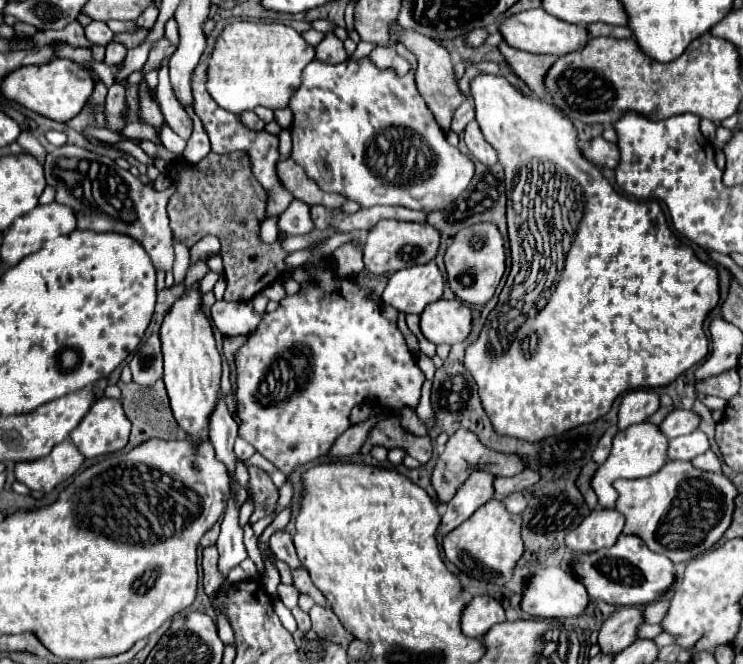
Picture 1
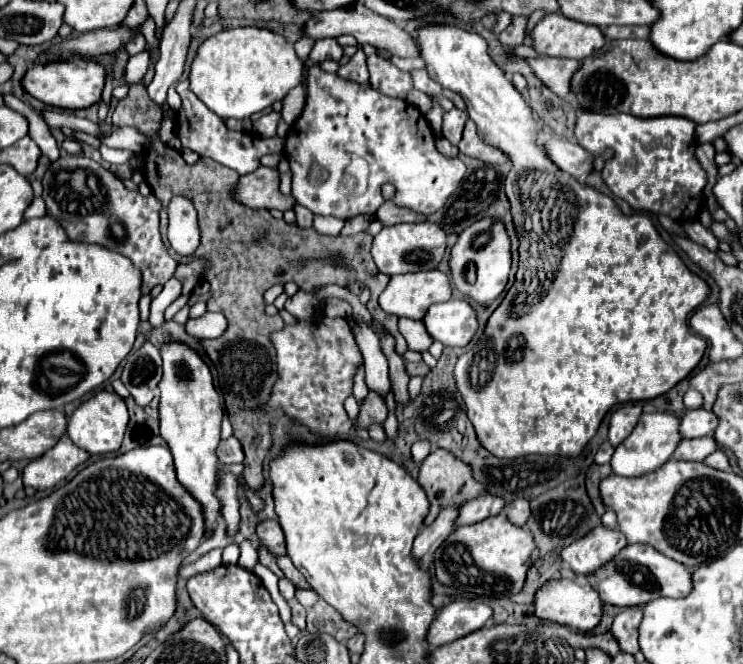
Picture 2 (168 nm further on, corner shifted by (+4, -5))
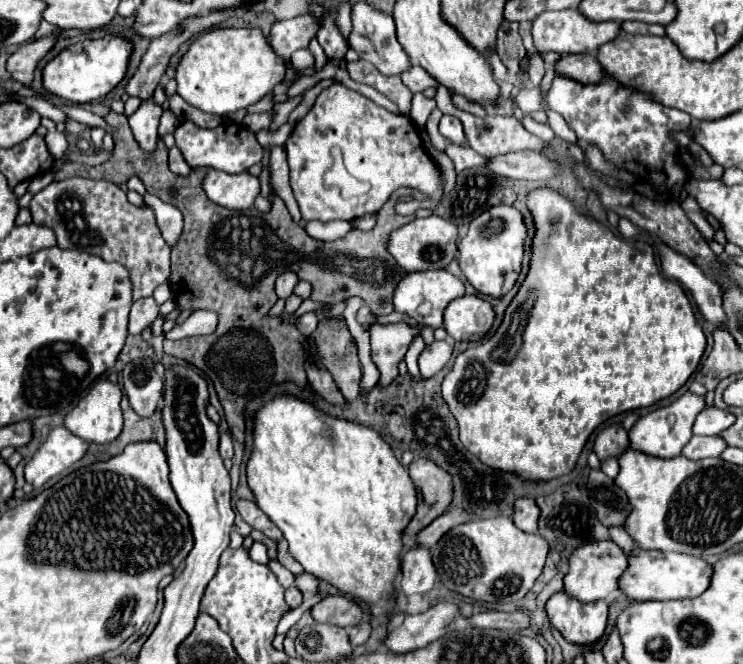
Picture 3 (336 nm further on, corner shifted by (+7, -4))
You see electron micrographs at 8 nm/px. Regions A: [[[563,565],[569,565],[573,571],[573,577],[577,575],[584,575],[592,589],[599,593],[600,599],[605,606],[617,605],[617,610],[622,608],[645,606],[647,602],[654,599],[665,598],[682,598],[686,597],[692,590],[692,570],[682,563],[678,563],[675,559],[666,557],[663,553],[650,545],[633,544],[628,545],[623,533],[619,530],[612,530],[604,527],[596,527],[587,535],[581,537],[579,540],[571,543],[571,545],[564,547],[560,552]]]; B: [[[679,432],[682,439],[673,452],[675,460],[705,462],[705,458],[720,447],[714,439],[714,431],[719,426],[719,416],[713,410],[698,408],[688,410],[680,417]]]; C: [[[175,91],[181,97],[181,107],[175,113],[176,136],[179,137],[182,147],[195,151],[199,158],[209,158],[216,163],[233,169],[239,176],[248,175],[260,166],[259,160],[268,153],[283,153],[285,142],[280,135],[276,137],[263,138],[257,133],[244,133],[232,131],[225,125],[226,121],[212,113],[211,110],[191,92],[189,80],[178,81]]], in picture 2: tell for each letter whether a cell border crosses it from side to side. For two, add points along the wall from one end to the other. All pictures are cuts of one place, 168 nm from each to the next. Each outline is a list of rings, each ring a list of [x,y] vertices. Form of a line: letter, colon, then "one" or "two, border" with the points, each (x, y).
A: two, border (627, 545), (607, 561), (587, 577)
B: two, border (712, 435), (698, 437), (684, 438)
C: one

